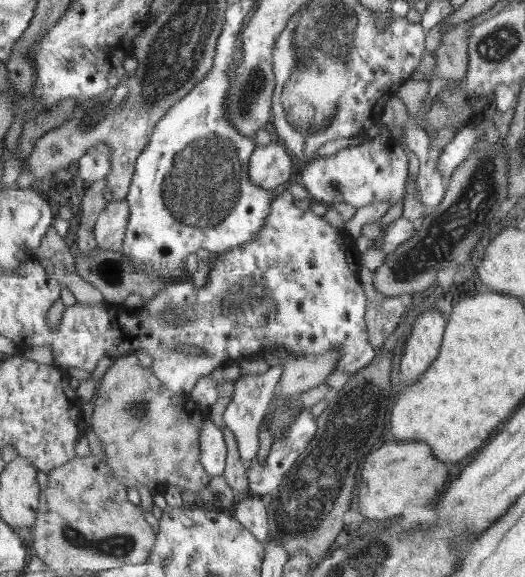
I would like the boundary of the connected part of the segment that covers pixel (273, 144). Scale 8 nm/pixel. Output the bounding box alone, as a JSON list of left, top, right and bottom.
[251,140,294,189]

